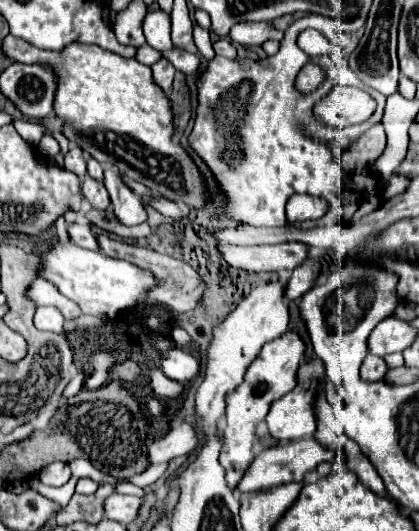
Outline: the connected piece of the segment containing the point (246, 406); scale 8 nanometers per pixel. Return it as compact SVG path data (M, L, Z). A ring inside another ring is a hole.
M288 329L276 341L268 341L268 345L260 349L260 357L256 357L256 361L252 361L252 365L248 367L242 385L238 385L228 395L226 429L224 429L224 441L220 451L220 463L226 471L226 485L228 489L232 489L234 495L238 495L240 477L244 477L248 465L254 459L252 445L256 441L256 425L266 417L274 399L280 399L282 395L286 395L298 385L298 367L304 359L304 351L306 345L302 337L296 331Z

